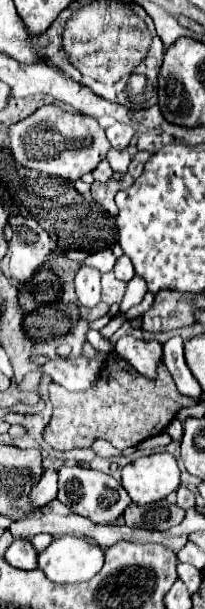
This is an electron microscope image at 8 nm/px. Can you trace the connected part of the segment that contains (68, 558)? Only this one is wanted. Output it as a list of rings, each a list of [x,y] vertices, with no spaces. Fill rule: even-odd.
[[[61,536],[37,556],[37,568],[51,582],[87,582],[103,566],[103,550],[79,536]]]

